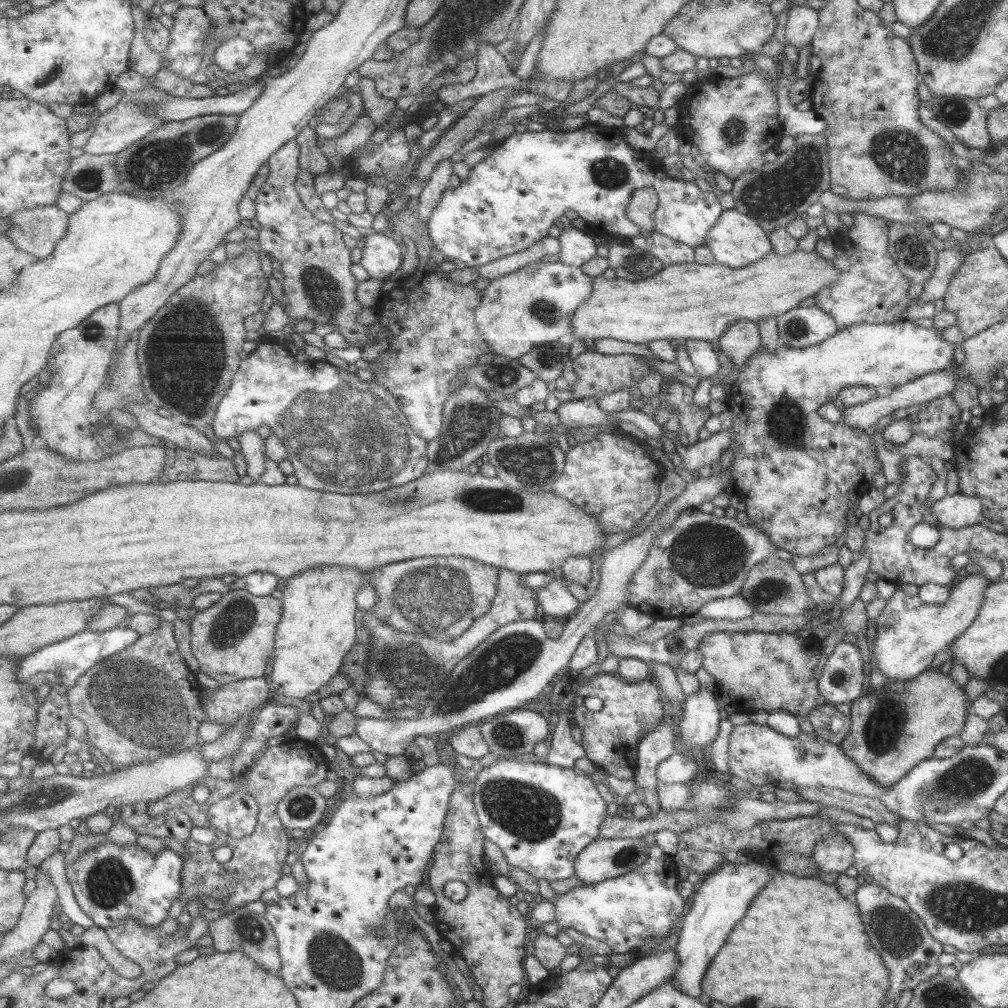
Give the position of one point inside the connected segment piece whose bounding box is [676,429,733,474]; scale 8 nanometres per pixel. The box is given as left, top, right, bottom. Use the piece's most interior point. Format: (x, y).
(706, 453)

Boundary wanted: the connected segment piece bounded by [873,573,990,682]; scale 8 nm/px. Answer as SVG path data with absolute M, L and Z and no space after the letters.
M970 573L951 585L949 598L944 604L926 604L919 595L910 596L904 593L900 584L896 584L893 595L875 619L878 630L873 647L878 670L894 682L913 680L928 670L932 662L940 660L976 620L988 585L990 580L986 576Z

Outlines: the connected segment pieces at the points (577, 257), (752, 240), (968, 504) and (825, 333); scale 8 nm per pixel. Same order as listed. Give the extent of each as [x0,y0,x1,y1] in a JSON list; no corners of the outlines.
[[559,227,597,267],[705,209,773,268],[932,493,984,528],[777,305,839,348]]

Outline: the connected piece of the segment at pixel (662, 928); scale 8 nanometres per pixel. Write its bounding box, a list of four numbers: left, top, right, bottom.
[555,833,688,954]

